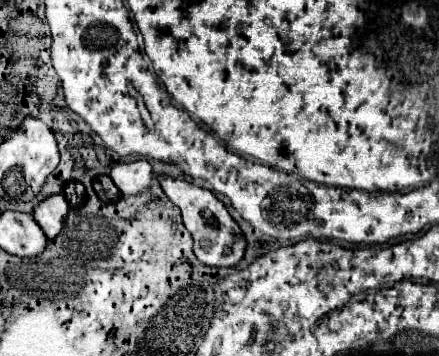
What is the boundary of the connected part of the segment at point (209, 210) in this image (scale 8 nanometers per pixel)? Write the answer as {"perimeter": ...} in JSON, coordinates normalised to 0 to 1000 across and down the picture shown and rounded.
{"perimeter":[[[360,497],[369,537],[378,542],[378,553],[415,593],[415,615],[419,615],[419,638],[433,649],[437,671],[442,671],[442,711],[446,722],[483,750],[533,750],[547,739],[547,728],[556,722],[556,699],[560,699],[560,677],[556,660],[542,638],[542,626],[524,610],[524,598],[515,593],[510,570],[501,559],[487,553],[483,537],[415,508],[415,503],[392,503],[392,497]]]}

